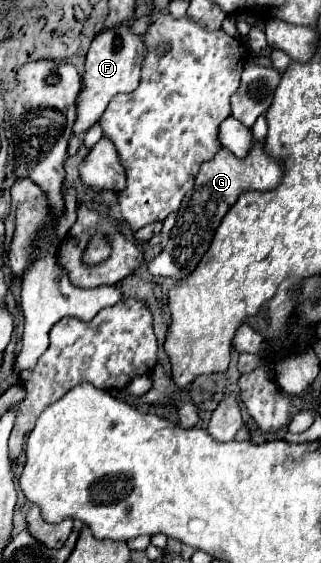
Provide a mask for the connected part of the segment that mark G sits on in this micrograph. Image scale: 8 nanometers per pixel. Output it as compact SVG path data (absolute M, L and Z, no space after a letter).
M255 141L247 157L243 159L235 157L229 149L221 147L211 161L201 163L193 191L189 191L183 197L169 241L159 253L159 257L155 257L149 263L149 273L157 277L171 277L175 281L187 279L193 273L193 269L199 265L203 255L207 253L215 229L219 227L225 213L233 207L237 197L245 191L271 191L281 183L281 179L283 179L281 163L267 155L261 141Z

